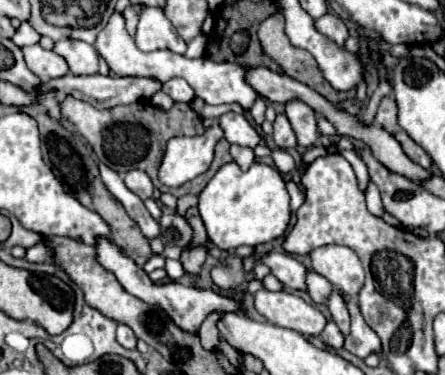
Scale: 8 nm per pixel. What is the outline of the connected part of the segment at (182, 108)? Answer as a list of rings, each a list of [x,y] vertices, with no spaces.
[[[66,96],[62,100],[62,116],[72,122],[76,126],[76,130],[80,132],[80,136],[90,144],[90,148],[94,150],[98,160],[104,160],[104,164],[108,164],[112,170],[120,172],[120,176],[124,176],[130,170],[144,170],[148,172],[148,176],[152,178],[154,186],[160,192],[170,192],[176,198],[184,196],[184,194],[200,194],[204,190],[204,186],[210,182],[210,178],[216,174],[216,170],[220,166],[224,166],[226,162],[232,162],[232,156],[228,152],[230,144],[226,138],[218,140],[216,150],[214,150],[214,160],[212,166],[208,168],[208,172],[204,172],[202,176],[178,186],[178,188],[170,188],[166,184],[160,182],[158,178],[158,168],[160,162],[164,158],[164,150],[166,150],[166,142],[174,136],[196,136],[196,134],[204,134],[204,126],[202,126],[202,118],[188,106],[188,104],[180,104],[176,102],[168,112],[154,108],[150,102],[134,102],[128,106],[114,106],[108,110],[98,110],[94,106],[90,106],[84,100],[78,100],[74,96]]]

